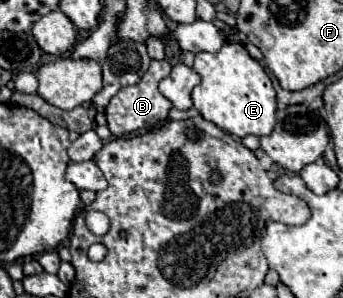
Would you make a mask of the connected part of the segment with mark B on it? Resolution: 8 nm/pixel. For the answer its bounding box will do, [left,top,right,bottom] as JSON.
[105,60,173,136]

